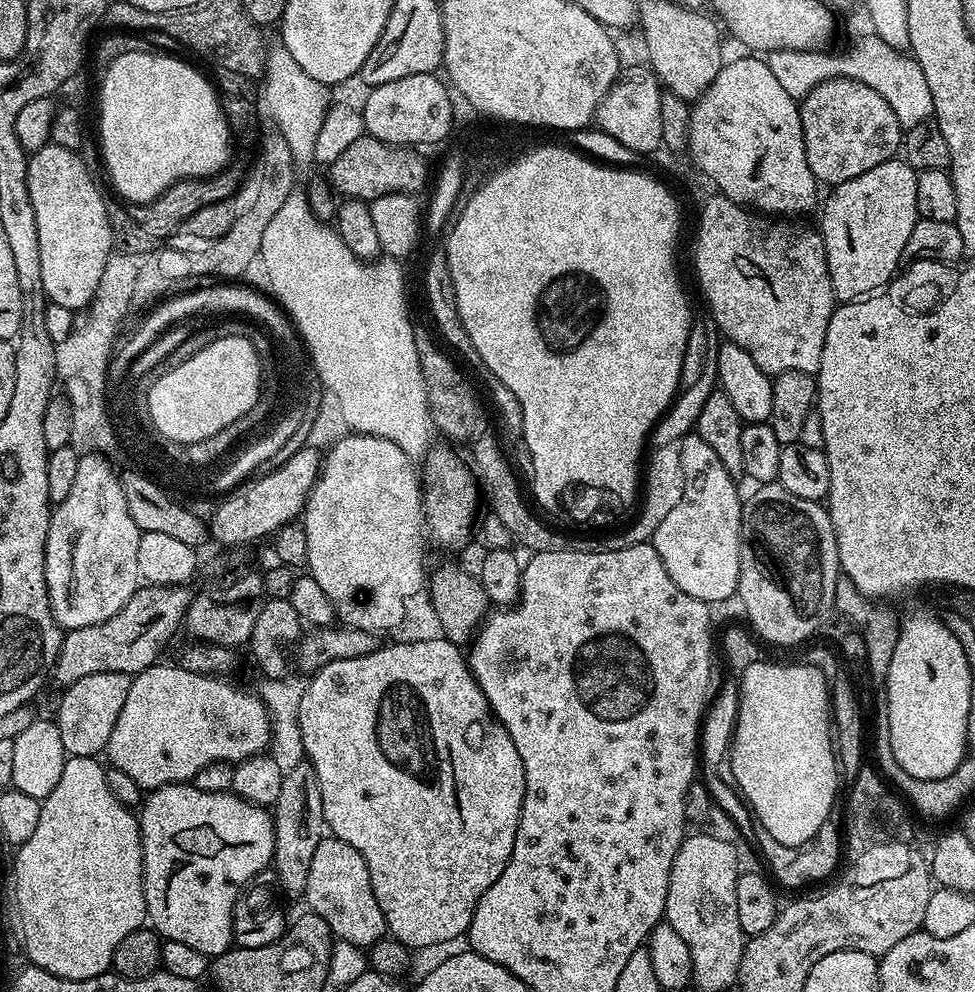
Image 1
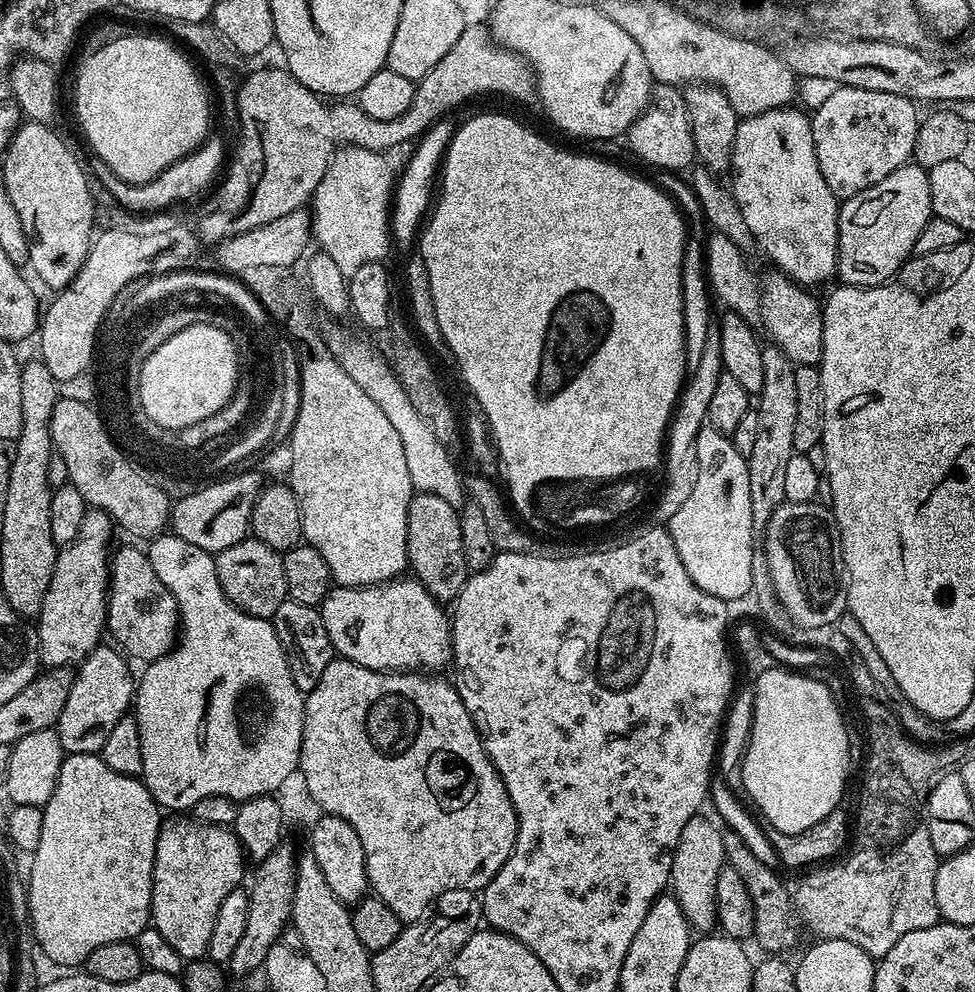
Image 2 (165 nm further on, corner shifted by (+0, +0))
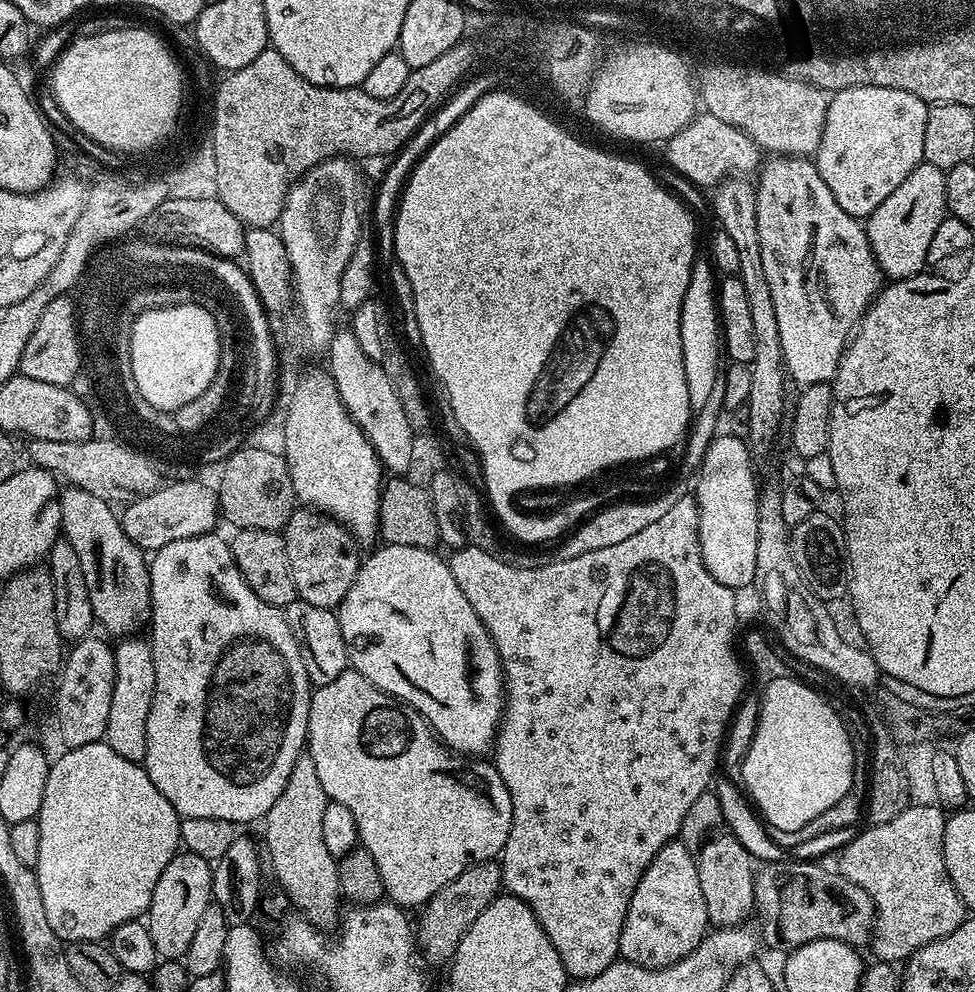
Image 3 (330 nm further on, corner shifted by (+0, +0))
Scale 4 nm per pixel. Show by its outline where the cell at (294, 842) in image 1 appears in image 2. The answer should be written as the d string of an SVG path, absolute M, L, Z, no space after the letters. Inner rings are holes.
M282 840L266 856L257 863L252 886L248 888L248 901L250 902L249 917L246 922L245 933L238 942L227 962L229 973L236 976L246 976L254 971L256 973L263 967L266 955L273 946L281 941L284 928L288 928L293 908L293 882L296 881L296 861L298 852L288 840Z

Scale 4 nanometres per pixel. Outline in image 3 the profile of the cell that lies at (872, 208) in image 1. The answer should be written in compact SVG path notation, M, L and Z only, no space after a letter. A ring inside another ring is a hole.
M921 162L910 174L906 174L902 186L898 186L898 190L894 190L894 194L890 194L890 198L886 198L886 202L882 202L882 206L878 206L878 210L874 210L866 218L868 241L881 273L889 281L908 280L912 276L921 275L928 264L930 242L934 239L934 233L938 231L938 226L947 215L949 215L949 210L946 198L945 169Z

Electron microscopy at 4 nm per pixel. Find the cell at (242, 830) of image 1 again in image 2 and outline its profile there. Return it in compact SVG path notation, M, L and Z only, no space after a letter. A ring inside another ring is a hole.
M191 818L168 819L161 823L156 843L150 924L185 962L191 962L207 953L214 918L226 894L241 887L246 857L231 827L200 824Z

